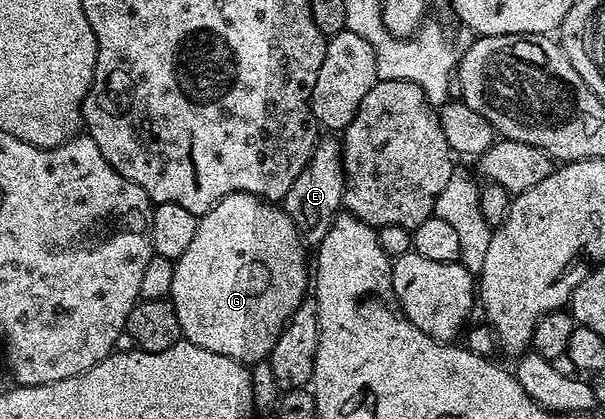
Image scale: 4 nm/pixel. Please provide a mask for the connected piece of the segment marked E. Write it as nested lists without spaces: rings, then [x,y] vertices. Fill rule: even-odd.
[[[324,137],[317,141],[308,166],[302,168],[298,180],[290,184],[290,192],[286,192],[282,200],[282,208],[300,231],[303,241],[308,244],[319,244],[322,236],[326,236],[330,224],[341,213],[344,200],[344,152],[341,143],[332,139],[335,137]]]

